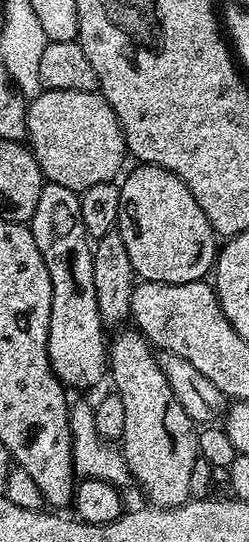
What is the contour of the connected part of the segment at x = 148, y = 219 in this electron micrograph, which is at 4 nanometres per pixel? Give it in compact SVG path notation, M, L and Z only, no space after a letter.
M136 164L133 167L128 175L123 175L124 182L119 183L116 230L126 243L126 253L130 255L130 264L137 279L166 284L186 284L207 279L213 273L216 264L218 235L210 228L206 212L202 212L202 208L198 208L198 200L190 196L190 188L186 188L186 184L182 184L182 180L166 168L147 164Z

